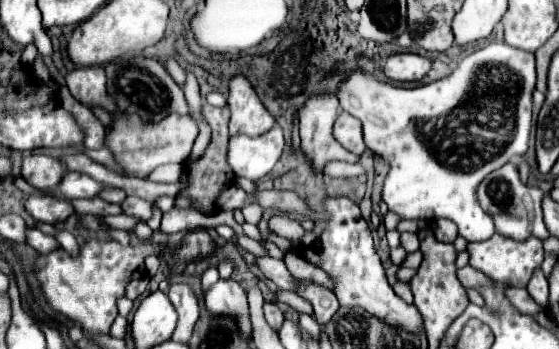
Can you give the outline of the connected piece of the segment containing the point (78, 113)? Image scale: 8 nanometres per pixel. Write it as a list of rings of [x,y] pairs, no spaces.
[[[67,86],[60,88],[59,100],[62,107],[69,111],[77,124],[84,129],[86,134],[84,146],[94,150],[104,148],[105,130],[99,119],[91,114],[92,111],[74,99]]]

